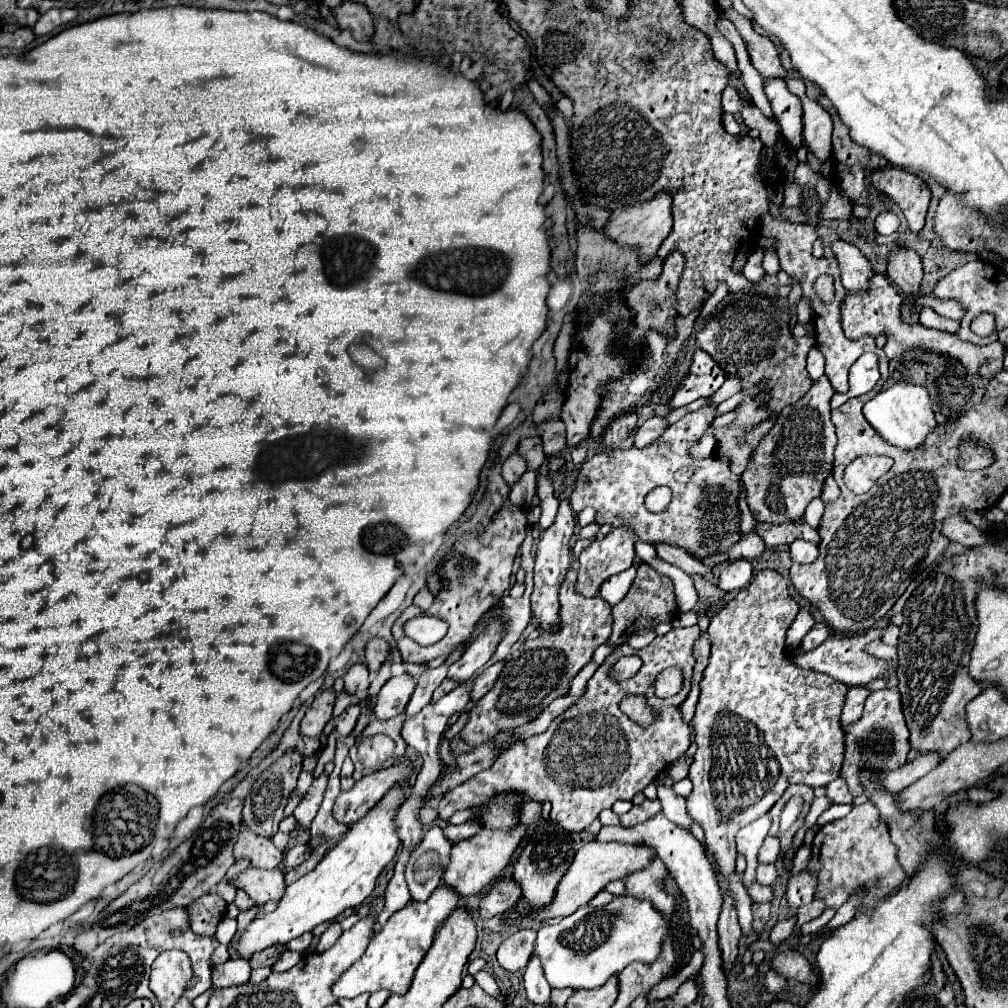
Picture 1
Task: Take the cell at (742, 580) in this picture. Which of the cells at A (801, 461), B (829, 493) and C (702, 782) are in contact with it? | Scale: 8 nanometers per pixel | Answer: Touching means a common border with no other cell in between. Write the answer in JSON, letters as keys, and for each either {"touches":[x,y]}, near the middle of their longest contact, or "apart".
{"A":"apart","B":"apart","C":{"touches":[745,586]}}

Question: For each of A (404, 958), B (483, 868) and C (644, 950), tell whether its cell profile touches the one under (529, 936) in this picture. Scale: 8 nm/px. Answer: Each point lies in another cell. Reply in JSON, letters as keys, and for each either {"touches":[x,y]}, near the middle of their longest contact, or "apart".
{"A":"apart","B":"apart","C":{"touches":[534,942]}}

